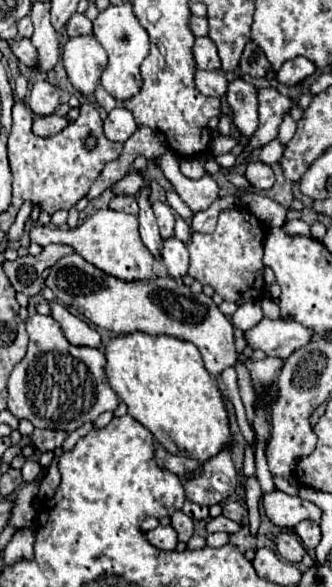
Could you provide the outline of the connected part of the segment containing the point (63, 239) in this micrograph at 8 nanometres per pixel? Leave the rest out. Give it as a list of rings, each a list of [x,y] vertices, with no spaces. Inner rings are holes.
[[[111,208],[99,210],[93,216],[89,216],[79,228],[75,230],[65,230],[65,228],[49,228],[49,226],[41,226],[35,224],[33,232],[31,232],[31,242],[39,244],[39,246],[47,246],[47,244],[65,244],[71,246],[79,256],[83,256],[89,264],[101,268],[103,272],[121,278],[121,280],[149,280],[155,278],[153,274],[153,262],[155,258],[149,254],[149,250],[145,250],[141,238],[139,238],[139,230],[137,230],[137,218],[133,214],[127,212],[117,212]]]

